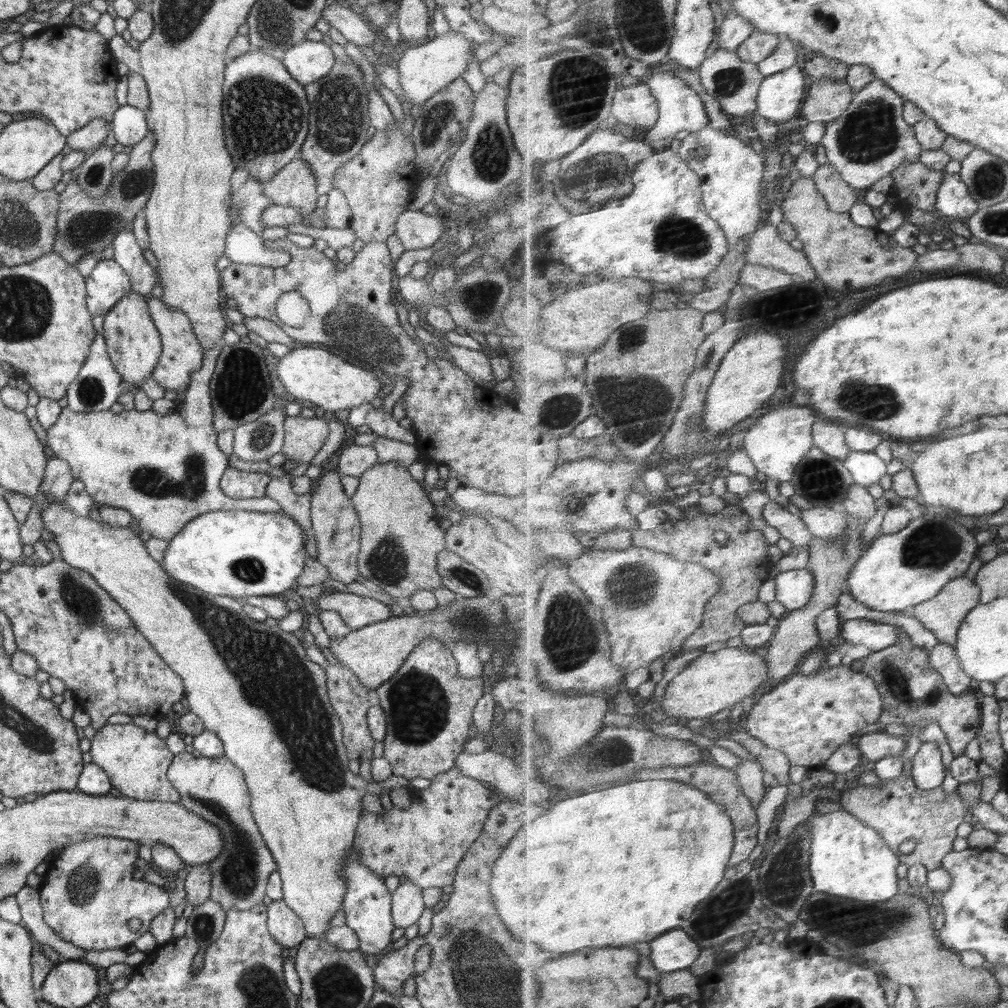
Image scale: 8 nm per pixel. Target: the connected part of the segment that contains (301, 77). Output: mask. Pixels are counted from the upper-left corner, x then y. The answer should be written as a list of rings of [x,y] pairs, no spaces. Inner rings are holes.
[[[305,40],[280,57],[292,78],[304,86],[324,78],[336,63],[330,45],[314,40]]]

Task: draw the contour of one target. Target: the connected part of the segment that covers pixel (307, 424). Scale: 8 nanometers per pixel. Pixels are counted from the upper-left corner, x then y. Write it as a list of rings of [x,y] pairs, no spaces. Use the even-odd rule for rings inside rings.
[[[287,416],[284,422],[284,445],[281,453],[299,464],[310,463],[328,439],[326,417]]]

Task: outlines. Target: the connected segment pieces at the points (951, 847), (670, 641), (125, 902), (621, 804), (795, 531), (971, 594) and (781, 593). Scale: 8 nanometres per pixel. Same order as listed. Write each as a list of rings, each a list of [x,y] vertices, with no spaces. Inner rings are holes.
[[[902,775],[900,778],[883,780],[882,787],[860,785],[844,792],[841,805],[848,812],[871,824],[888,840],[888,845],[899,854],[902,863],[910,867],[925,865],[929,871],[943,867],[948,854],[955,852],[955,842],[959,838],[959,828],[966,820],[966,802],[960,792],[946,795],[944,788],[924,790],[917,785],[912,776]],[[915,839],[916,849],[911,854],[902,854],[902,844]]]
[[[634,544],[629,549],[619,551],[588,550],[571,563],[569,572],[595,606],[603,608],[603,617],[611,633],[614,661],[628,673],[652,666],[652,662],[658,658],[665,659],[676,648],[683,650],[688,639],[703,625],[708,603],[721,591],[723,582],[720,575],[700,563],[678,560],[668,553]]]
[[[98,837],[77,841],[62,849],[61,854],[49,866],[39,888],[39,900],[45,923],[62,939],[83,948],[84,950],[108,950],[109,948],[125,949],[149,930],[156,916],[170,908],[170,892],[165,887],[134,880],[135,862],[139,857],[138,842],[116,839],[116,837]],[[138,918],[142,924],[136,932],[128,927],[128,921]]]
[[[644,780],[644,782],[622,784],[602,792],[576,796],[556,806],[550,803],[547,812],[548,814],[536,820],[534,826],[530,822],[522,825],[512,841],[508,842],[504,854],[498,857],[496,864],[492,867],[490,892],[494,896],[494,906],[502,922],[506,924],[506,928],[512,932],[514,938],[518,938],[520,942],[538,942],[546,950],[560,952],[560,954],[578,952],[590,946],[604,948],[604,946],[628,946],[634,942],[650,942],[678,928],[684,922],[684,918],[692,916],[698,904],[711,898],[716,887],[724,882],[736,847],[736,827],[725,806],[712,800],[707,792],[698,787],[685,782],[676,782],[676,780]]]
[[[774,501],[764,507],[763,518],[768,525],[778,529],[781,536],[790,540],[794,546],[800,545],[810,549],[812,541],[816,538],[801,515],[792,514],[790,510]]]
[[[964,575],[951,580],[935,599],[915,606],[914,616],[933,630],[942,643],[957,645],[967,616],[982,602],[980,585]]]
[[[810,568],[780,572],[774,579],[776,599],[788,612],[806,607],[815,595],[817,582],[815,573]]]

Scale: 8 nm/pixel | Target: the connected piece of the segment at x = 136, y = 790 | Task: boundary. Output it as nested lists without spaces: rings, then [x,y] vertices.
[[[106,723],[96,731],[89,750],[92,763],[97,764],[109,777],[114,788],[124,797],[178,803],[179,792],[168,780],[167,770],[175,755],[168,750],[165,741],[155,732],[140,728],[137,724]]]

